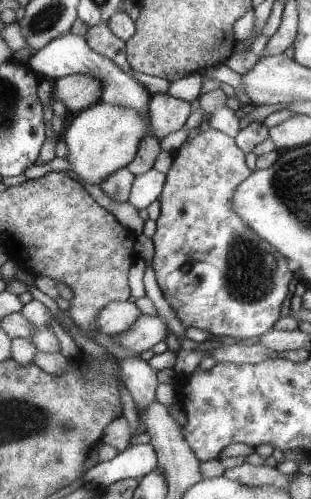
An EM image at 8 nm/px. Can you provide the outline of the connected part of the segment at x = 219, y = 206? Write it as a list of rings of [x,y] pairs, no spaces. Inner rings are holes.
[[[210,127],[209,130],[206,130],[203,134],[198,134],[192,141],[188,141],[176,151],[172,167],[167,173],[166,183],[158,199],[161,205],[161,212],[159,219],[155,221],[157,228],[152,238],[155,249],[152,268],[156,272],[158,286],[161,288],[165,299],[176,312],[176,316],[180,319],[183,326],[186,328],[196,327],[197,329],[202,329],[203,331],[209,332],[212,336],[230,336],[230,338],[243,339],[266,333],[266,330],[270,330],[270,328],[274,326],[274,322],[281,317],[280,306],[282,306],[282,300],[284,300],[286,294],[288,294],[288,282],[292,280],[292,272],[288,270],[286,262],[276,254],[276,248],[270,245],[266,240],[263,240],[246,221],[243,221],[243,218],[237,215],[233,207],[233,195],[239,185],[243,183],[244,180],[247,180],[252,172],[247,165],[246,157],[247,152],[238,146],[236,140]],[[190,271],[206,279],[205,285],[200,286],[198,290],[193,292],[188,292],[188,284],[184,284],[184,276]]]

